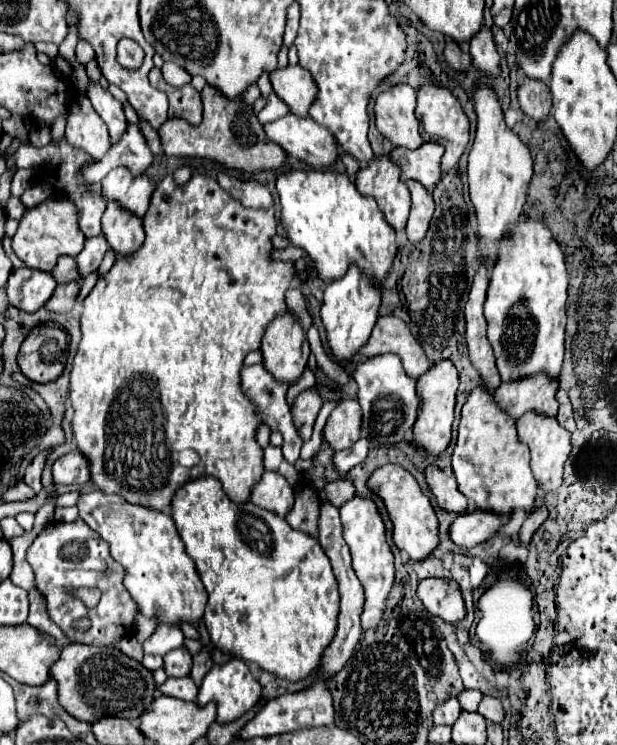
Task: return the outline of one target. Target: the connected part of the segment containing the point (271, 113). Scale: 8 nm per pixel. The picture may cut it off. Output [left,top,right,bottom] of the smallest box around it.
[257,91,289,124]

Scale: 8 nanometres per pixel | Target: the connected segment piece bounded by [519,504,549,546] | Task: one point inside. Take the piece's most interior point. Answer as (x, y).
(537, 516)

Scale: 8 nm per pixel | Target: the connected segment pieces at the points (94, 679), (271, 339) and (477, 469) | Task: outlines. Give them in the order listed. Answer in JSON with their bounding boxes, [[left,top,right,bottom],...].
[[51,644,155,724],[261,310,311,384],[451,386,537,512]]

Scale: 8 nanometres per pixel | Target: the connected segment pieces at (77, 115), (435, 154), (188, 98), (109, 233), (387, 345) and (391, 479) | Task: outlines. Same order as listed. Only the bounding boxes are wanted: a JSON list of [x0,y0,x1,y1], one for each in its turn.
[[65,94,111,160],[391,142,443,188],[149,66,203,126],[101,202,143,256],[359,316,429,378],[369,464,439,560]]

